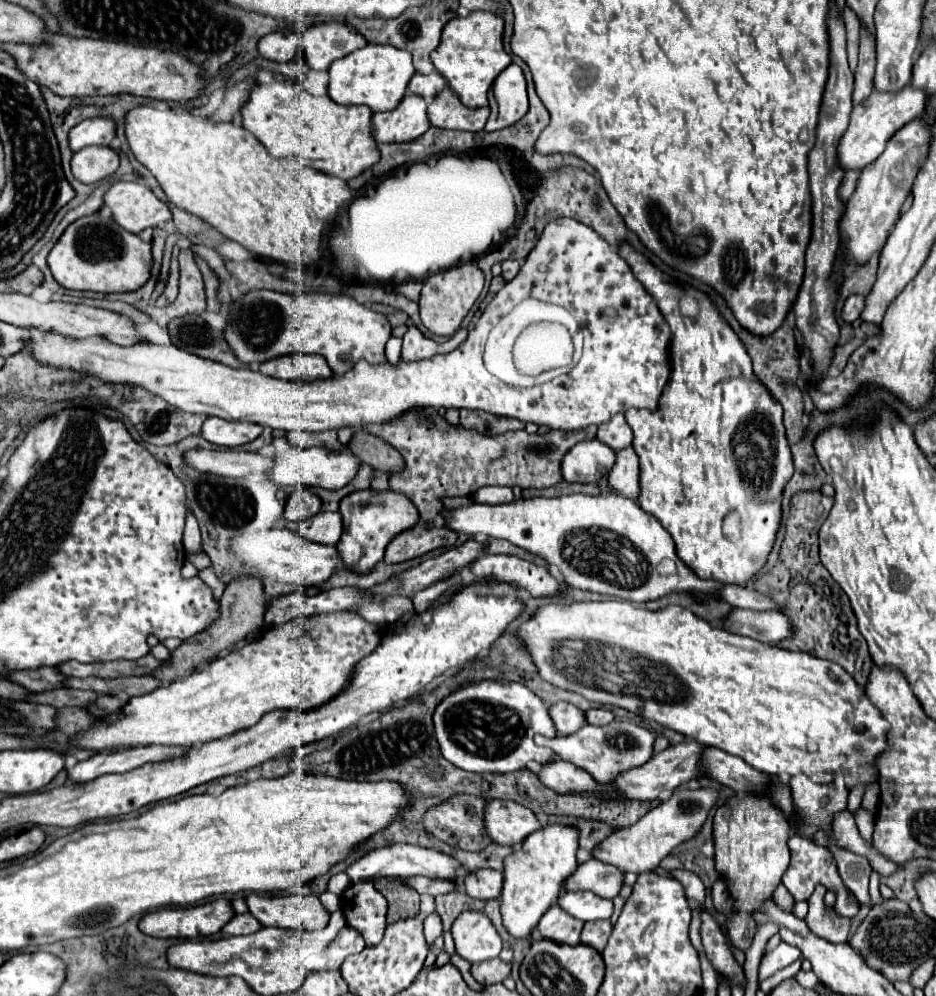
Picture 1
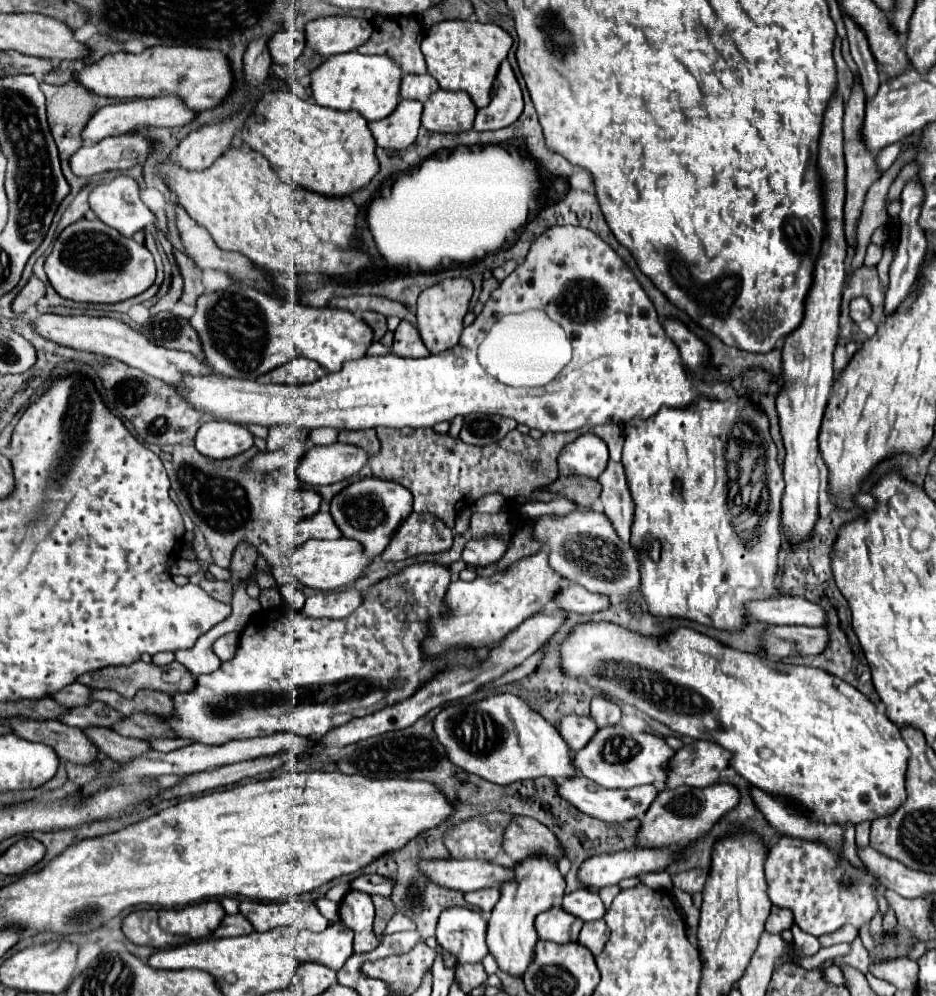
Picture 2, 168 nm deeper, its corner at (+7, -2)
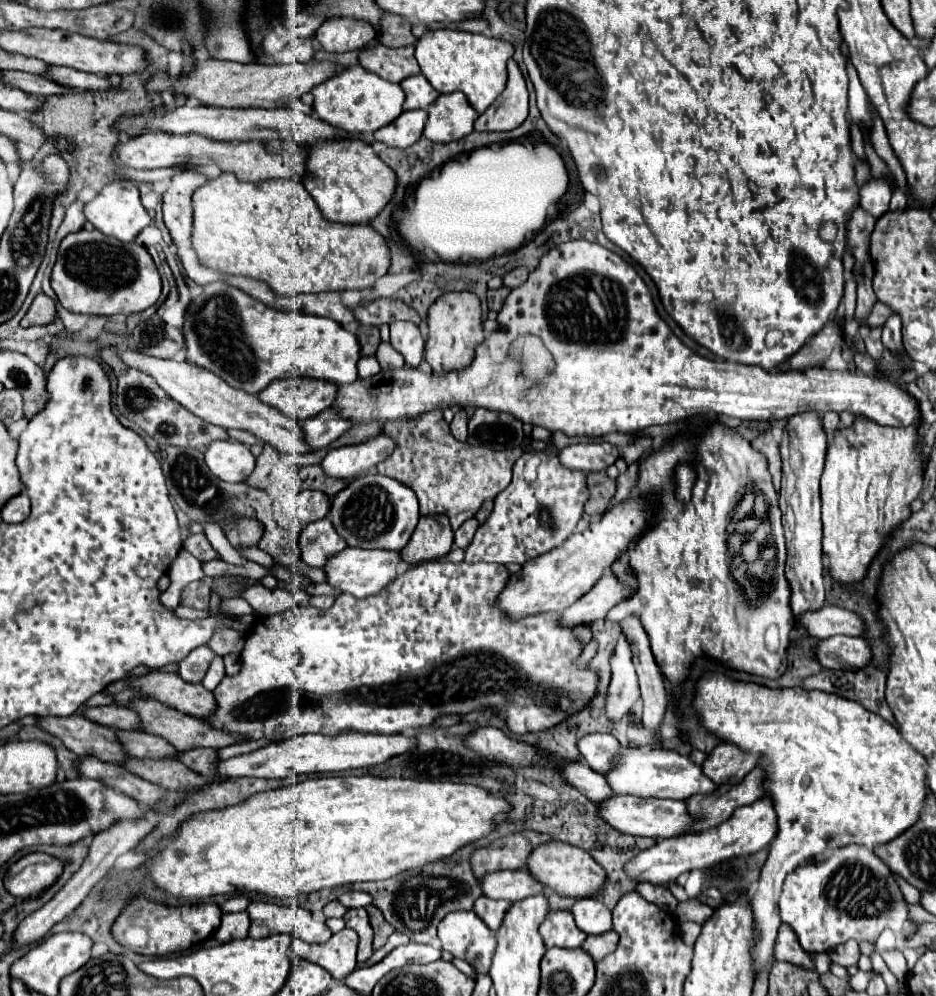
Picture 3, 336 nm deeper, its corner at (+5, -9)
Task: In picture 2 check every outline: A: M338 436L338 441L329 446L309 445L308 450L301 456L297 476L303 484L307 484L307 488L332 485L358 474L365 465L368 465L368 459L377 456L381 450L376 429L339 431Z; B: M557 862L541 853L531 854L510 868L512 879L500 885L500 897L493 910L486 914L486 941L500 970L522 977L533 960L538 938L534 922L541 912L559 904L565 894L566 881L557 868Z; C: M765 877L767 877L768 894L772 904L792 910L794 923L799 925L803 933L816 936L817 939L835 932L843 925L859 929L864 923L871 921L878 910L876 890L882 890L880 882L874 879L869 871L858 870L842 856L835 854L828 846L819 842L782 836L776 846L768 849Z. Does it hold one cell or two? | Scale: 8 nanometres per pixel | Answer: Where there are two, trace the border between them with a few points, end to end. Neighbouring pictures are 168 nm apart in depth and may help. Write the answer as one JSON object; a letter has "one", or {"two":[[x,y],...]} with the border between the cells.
{"A":{"two":[[337,441],[352,443],[360,447],[369,457]]},"B":"one","C":"one"}

